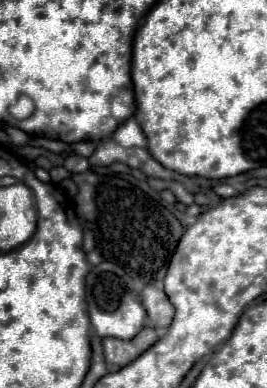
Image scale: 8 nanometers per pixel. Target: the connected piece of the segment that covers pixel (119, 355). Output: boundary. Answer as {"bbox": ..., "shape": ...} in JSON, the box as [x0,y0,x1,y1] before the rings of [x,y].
{"bbox":[101,326,157,370],"shape":[[[145,326],[133,340],[103,338],[101,346],[103,346],[109,370],[119,370],[129,362],[133,362],[137,356],[141,356],[155,342],[157,342],[157,332],[151,326]]]}

